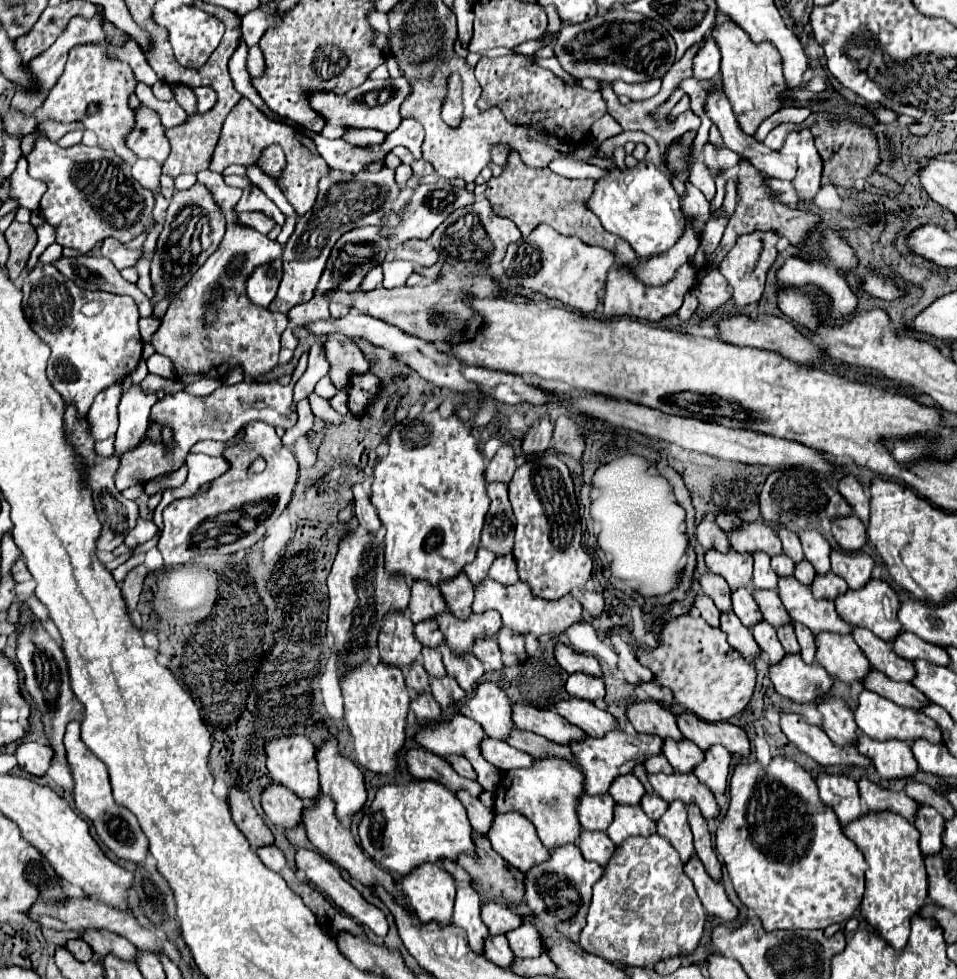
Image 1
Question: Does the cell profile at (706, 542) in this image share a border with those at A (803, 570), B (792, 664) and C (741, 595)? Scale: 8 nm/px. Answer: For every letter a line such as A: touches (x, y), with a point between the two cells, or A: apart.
A: apart
B: apart
C: apart

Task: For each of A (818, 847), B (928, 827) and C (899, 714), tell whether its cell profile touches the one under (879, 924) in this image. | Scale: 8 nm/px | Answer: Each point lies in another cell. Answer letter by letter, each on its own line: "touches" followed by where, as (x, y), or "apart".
A: touches (863, 859)
B: touches (918, 840)
C: apart

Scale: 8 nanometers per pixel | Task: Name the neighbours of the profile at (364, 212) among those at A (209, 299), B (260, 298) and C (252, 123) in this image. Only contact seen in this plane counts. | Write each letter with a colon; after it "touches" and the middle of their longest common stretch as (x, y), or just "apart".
A: touches (276, 312)
B: touches (279, 283)
C: touches (317, 194)

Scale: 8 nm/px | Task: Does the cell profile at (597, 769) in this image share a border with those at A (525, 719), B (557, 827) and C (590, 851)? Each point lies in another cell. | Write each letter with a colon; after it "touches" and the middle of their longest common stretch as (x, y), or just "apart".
A: touches (577, 740)
B: touches (584, 777)
C: apart

